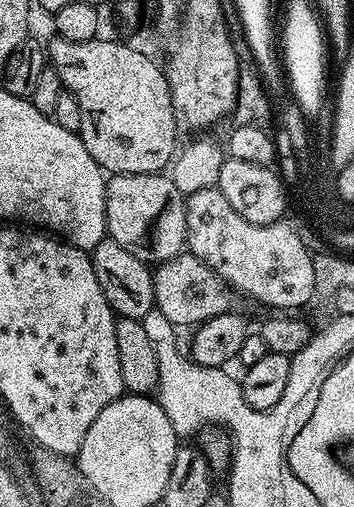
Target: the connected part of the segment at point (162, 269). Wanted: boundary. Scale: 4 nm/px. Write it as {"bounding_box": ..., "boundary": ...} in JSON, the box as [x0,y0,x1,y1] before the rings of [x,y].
{"bounding_box":[152,254,234,326],"boundary":[[[182,254],[170,260],[164,260],[162,264],[152,269],[152,273],[156,311],[161,312],[174,326],[182,326],[181,324],[196,326],[224,312],[234,311],[233,289],[198,256]]]}

